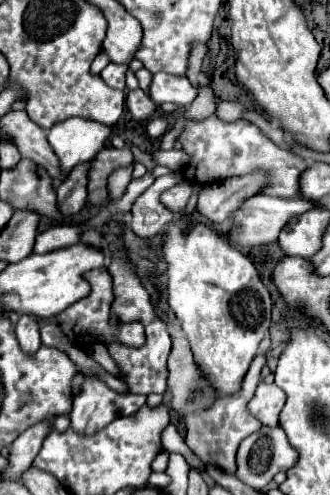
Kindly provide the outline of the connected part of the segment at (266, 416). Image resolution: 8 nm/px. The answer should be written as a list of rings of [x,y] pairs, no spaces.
[[[259,383],[255,397],[249,403],[249,411],[261,419],[263,425],[277,425],[277,417],[285,405],[285,393],[283,389],[275,385]]]

